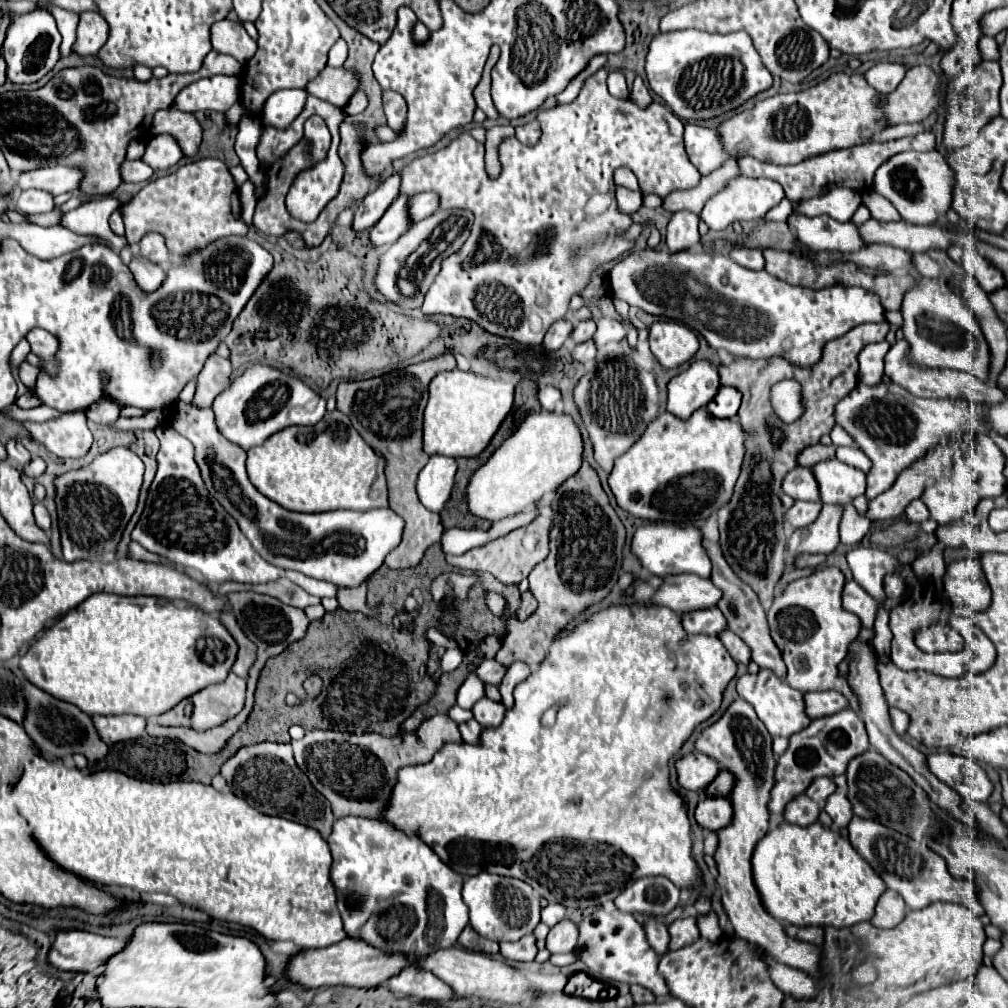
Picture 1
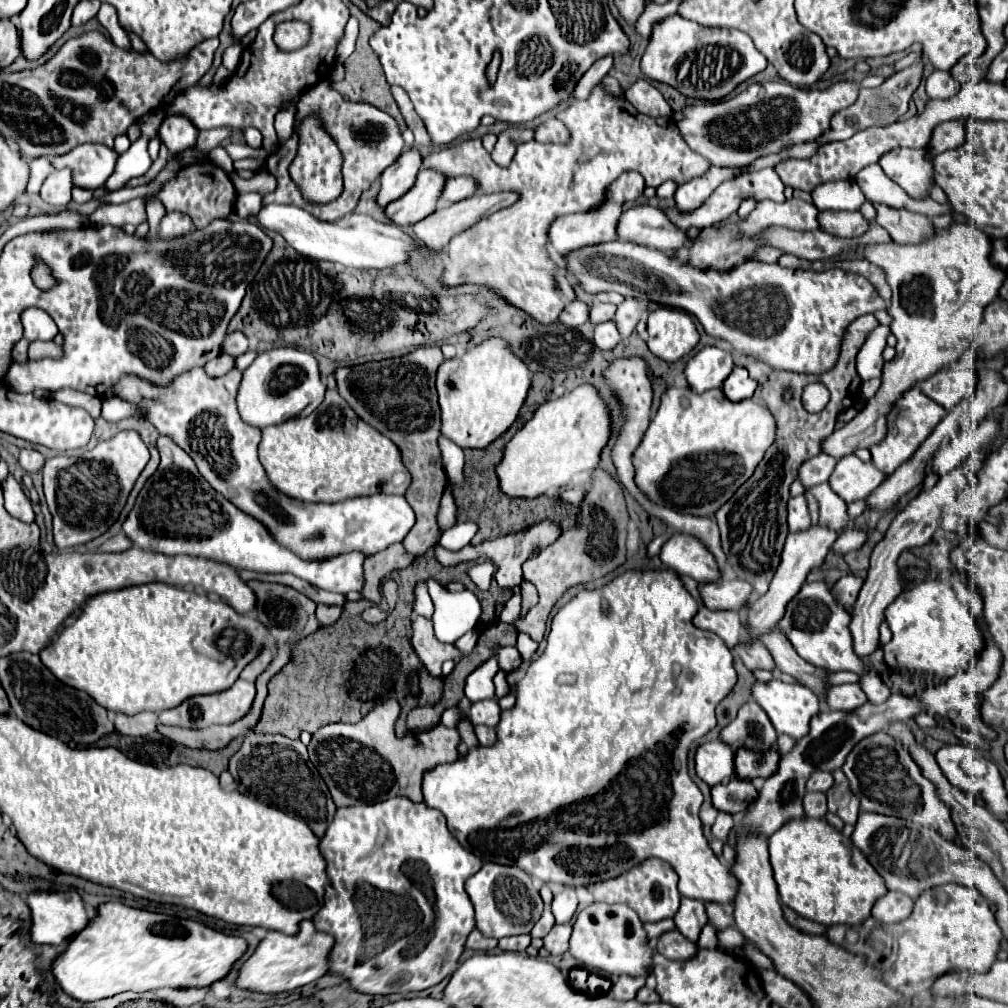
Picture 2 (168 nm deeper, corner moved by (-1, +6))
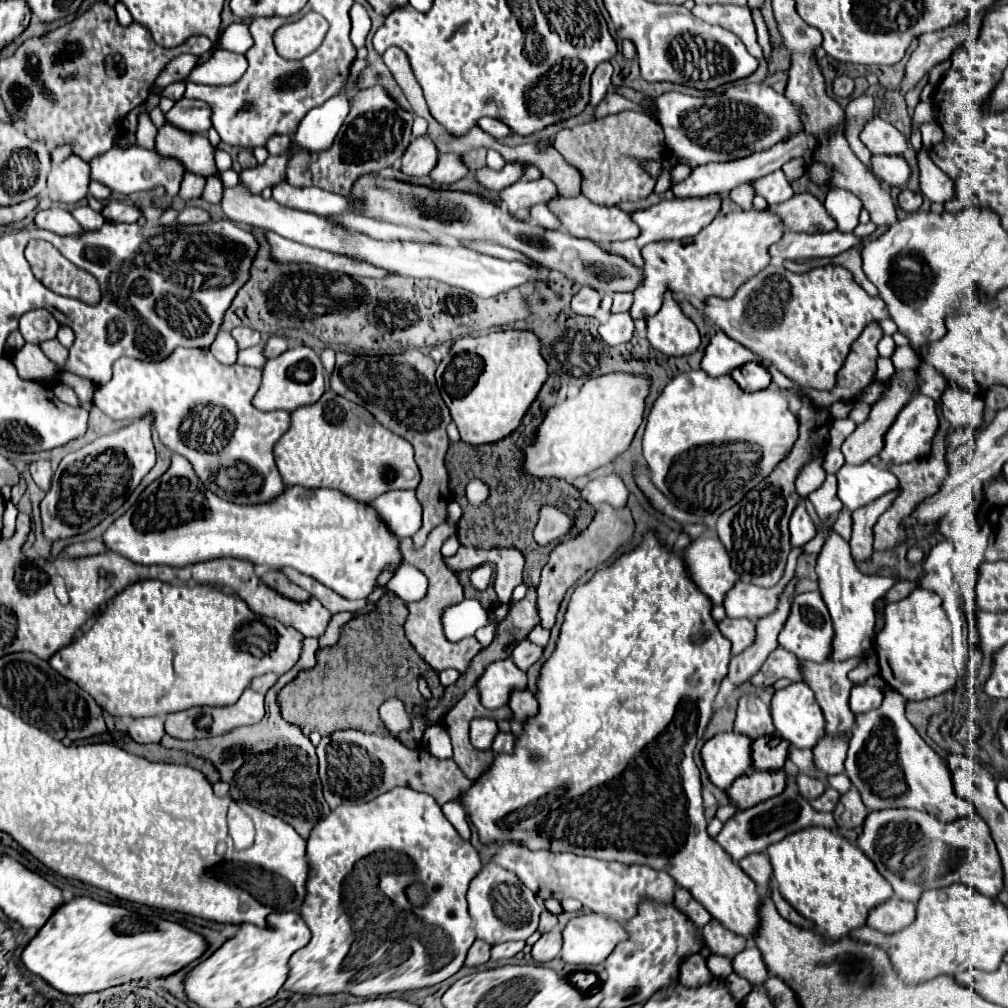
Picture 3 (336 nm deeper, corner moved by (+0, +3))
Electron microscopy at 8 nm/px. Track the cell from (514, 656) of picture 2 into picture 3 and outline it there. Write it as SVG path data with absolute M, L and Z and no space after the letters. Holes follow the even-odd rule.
M522 641L514 651L512 651L512 661L514 661L514 665L520 669L520 671L526 671L532 663L536 663L538 659L540 659L540 655L542 655L542 647L538 647L538 645L534 645L534 643L530 643L530 641Z

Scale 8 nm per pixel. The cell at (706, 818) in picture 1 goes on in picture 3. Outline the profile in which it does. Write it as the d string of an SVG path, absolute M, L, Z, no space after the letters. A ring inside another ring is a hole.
M750 771L748 775L738 777L726 795L736 809L750 809L774 795L778 795L786 785L784 771Z

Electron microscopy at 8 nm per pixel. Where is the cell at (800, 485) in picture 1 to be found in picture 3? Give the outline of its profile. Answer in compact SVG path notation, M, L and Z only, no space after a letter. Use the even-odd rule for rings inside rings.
M832 447L832 449L828 451L828 455L824 457L824 463L822 463L824 471L826 471L826 473L836 473L842 465L844 465L844 455L842 455L842 451Z

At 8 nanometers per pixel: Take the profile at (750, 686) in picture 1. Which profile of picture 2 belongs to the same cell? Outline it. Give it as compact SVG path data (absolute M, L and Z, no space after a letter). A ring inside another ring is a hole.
M771 680L753 686L753 698L769 716L777 732L799 740L807 734L811 716L819 714L819 698L801 684Z

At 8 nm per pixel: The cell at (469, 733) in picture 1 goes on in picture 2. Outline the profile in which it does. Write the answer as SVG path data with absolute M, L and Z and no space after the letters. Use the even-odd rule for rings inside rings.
M475 726L475 734L477 734L481 746L491 746L497 742L497 732L487 726Z

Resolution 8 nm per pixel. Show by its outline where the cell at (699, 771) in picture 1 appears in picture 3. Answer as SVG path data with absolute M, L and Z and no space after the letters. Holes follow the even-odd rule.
M718 733L708 739L700 751L708 779L718 789L728 789L740 775L752 767L752 739L740 733Z

